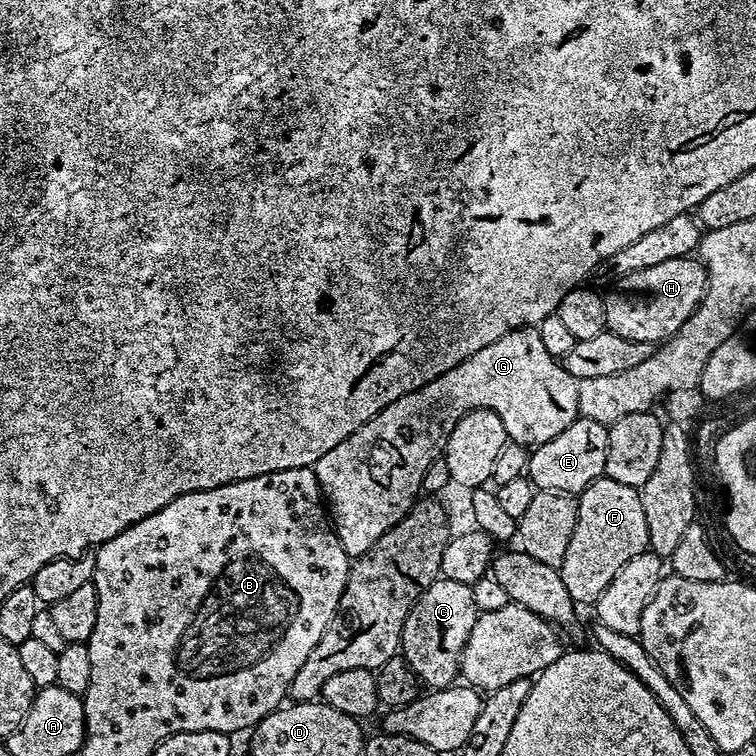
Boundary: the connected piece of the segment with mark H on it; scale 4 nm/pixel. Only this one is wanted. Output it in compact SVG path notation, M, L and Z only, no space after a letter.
M692 256L670 258L658 266L623 276L617 288L617 292L604 296L607 331L656 346L669 340L694 314L708 291L708 270Z

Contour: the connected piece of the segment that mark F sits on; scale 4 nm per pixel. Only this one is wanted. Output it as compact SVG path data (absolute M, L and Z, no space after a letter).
M607 478L595 480L590 487L578 496L578 518L574 526L574 534L570 538L570 546L566 546L566 554L562 558L560 573L562 583L570 594L570 599L577 606L595 605L597 598L610 586L614 574L630 562L630 558L641 556L649 547L648 531L646 530L646 514L642 510L640 492L630 486L622 486L622 482L614 482Z

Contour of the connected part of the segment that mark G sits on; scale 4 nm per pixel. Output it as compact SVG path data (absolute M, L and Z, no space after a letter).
M529 326L515 328L510 334L498 338L498 342L490 342L490 346L482 346L482 350L478 350L478 354L470 354L470 358L458 362L458 366L454 366L454 370L446 370L446 374L434 378L434 382L426 382L426 386L422 386L410 394L402 394L402 398L390 402L390 406L386 406L378 414L374 414L374 418L370 418L370 422L358 426L358 430L354 430L354 434L350 434L350 438L342 438L342 442L338 442L338 446L334 446L334 450L326 450L326 454L322 454L322 458L318 458L318 462L314 465L314 471L320 483L320 491L326 501L332 526L336 530L336 537L342 542L342 550L346 550L349 558L366 554L366 550L370 550L370 546L374 546L374 542L378 538L382 538L382 534L386 530L394 527L412 509L413 504L421 495L420 487L424 484L424 475L431 470L435 460L437 463L441 459L446 442L450 438L450 430L454 430L454 426L458 426L460 419L470 410L479 408L494 410L502 418L502 424L506 426L506 434L511 443L525 446L545 444L550 442L550 438L558 438L558 434L562 434L562 430L566 430L566 426L570 426L570 422L574 422L580 416L578 388L577 380L564 368L563 363L546 351L546 345L542 343L542 338L538 338L536 327Z

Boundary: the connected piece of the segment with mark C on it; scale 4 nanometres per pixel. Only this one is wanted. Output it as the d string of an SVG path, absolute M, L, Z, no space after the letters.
M438 578L418 598L402 630L400 652L425 689L450 688L460 674L460 655L477 618L471 584Z

